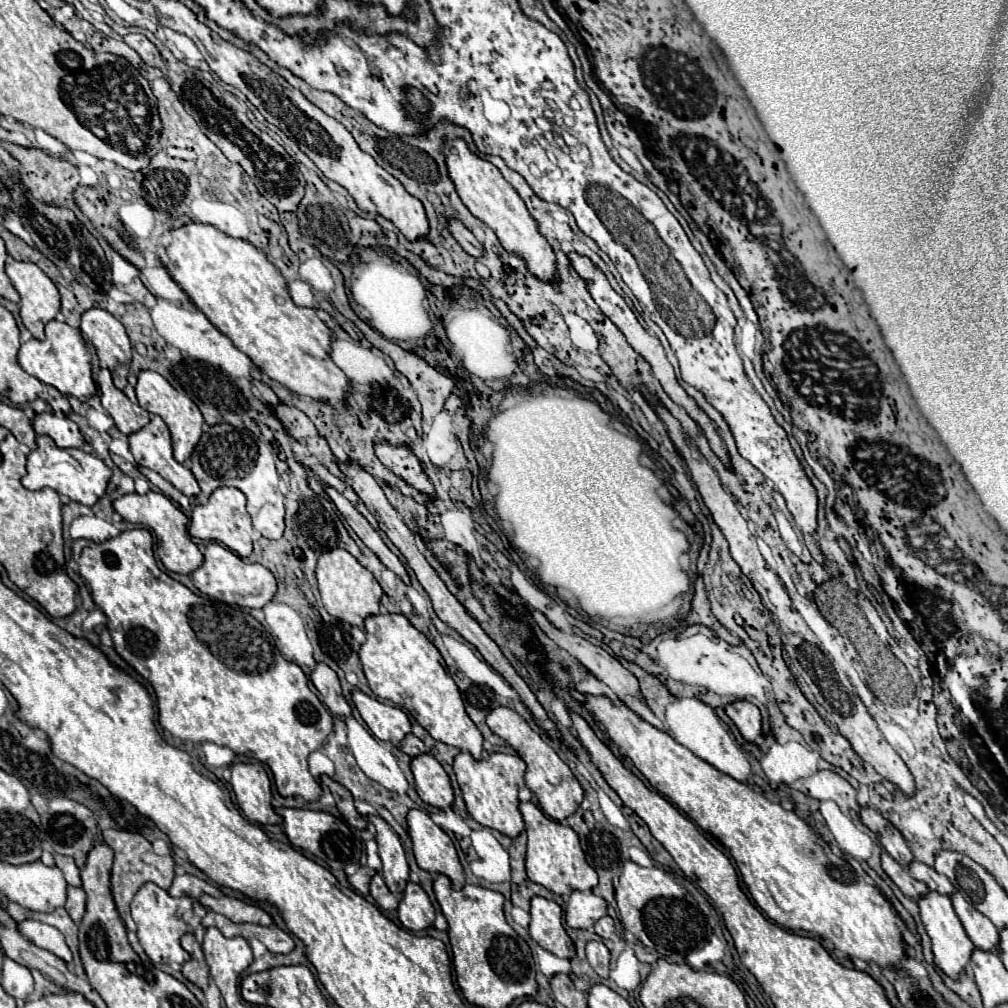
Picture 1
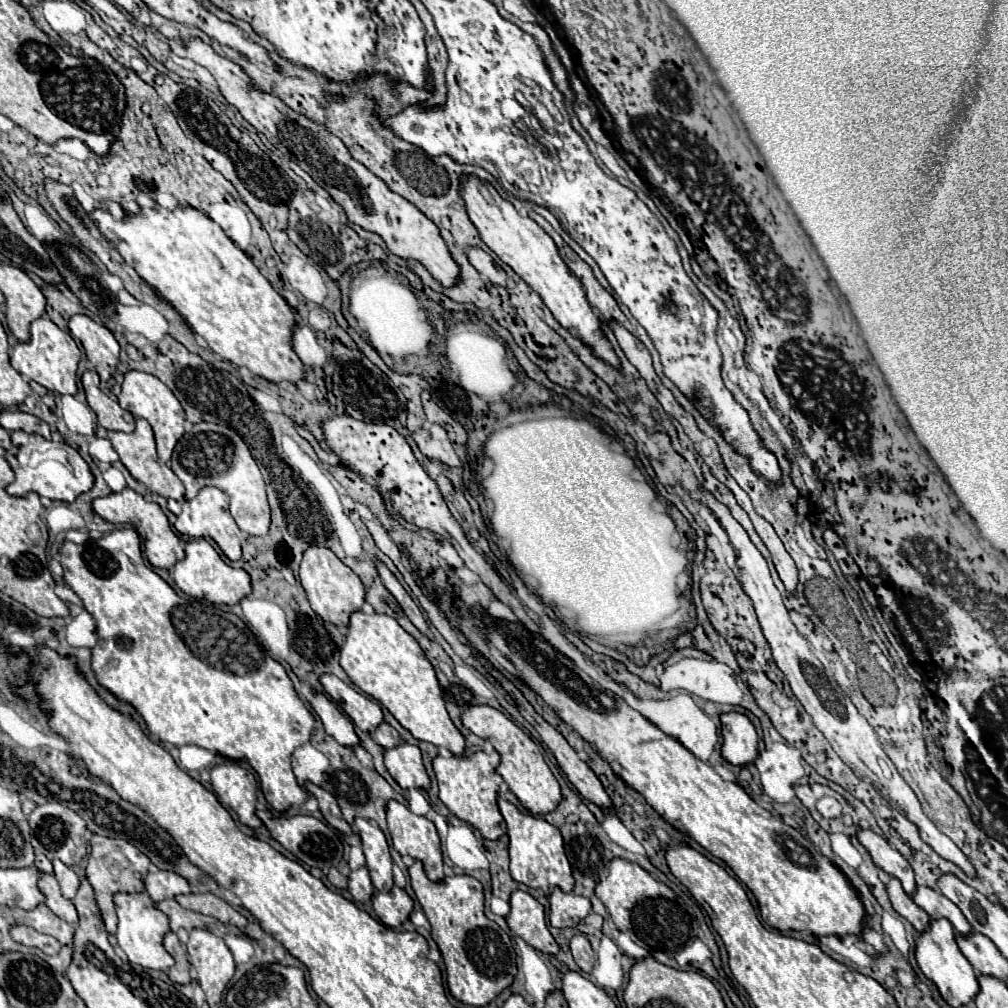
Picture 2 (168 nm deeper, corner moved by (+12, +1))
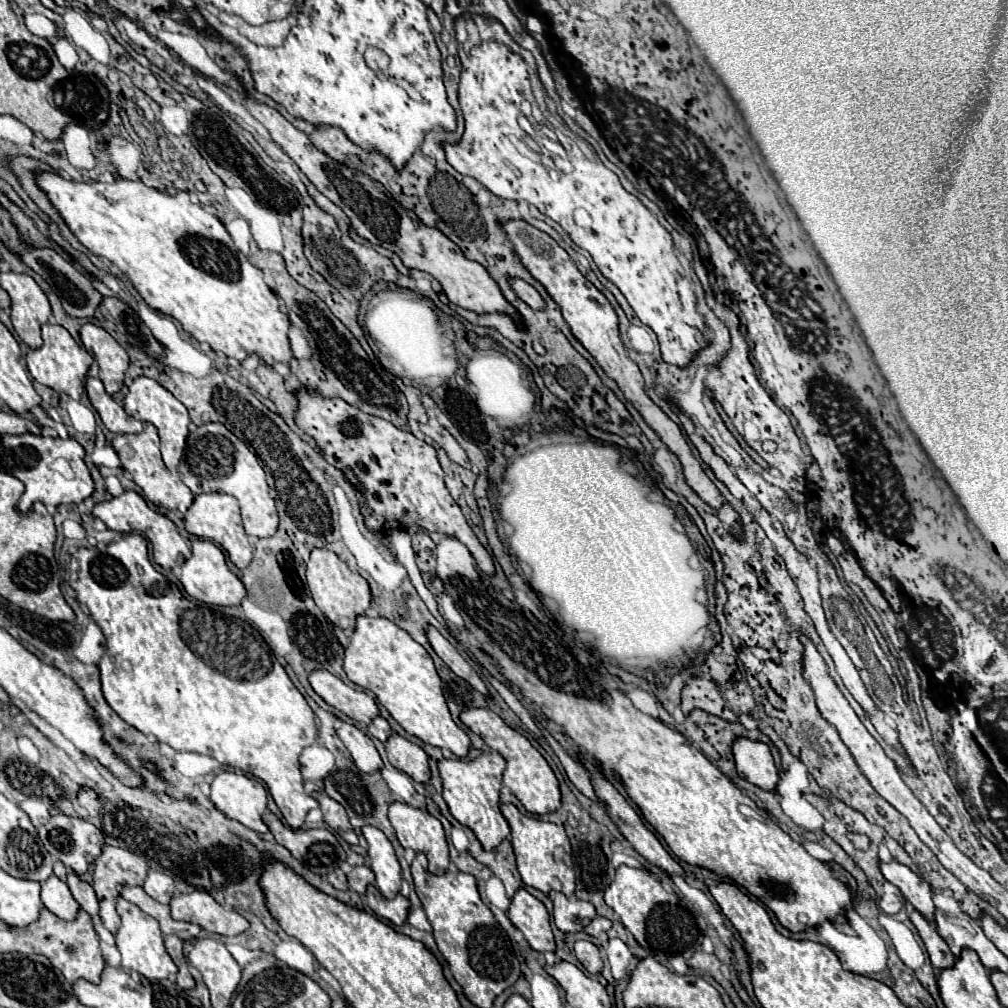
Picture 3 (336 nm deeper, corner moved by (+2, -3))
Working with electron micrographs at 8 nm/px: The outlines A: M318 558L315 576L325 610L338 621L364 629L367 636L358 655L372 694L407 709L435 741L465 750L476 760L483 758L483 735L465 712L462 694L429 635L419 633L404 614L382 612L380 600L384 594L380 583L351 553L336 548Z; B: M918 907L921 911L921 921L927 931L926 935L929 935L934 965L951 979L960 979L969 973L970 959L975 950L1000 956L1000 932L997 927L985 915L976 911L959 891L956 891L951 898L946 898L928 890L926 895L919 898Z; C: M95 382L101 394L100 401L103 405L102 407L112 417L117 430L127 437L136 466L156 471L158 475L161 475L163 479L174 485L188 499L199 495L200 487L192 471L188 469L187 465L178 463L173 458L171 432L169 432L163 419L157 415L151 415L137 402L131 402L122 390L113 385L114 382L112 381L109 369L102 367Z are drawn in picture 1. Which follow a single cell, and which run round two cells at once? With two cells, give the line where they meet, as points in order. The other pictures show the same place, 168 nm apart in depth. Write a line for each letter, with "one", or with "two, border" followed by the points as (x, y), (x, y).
A: two, border (382, 612), (369, 614), (363, 621), (364, 628)
B: two, border (950, 898), (954, 913), (958, 917), (966, 936), (976, 949)
C: two, border (151, 415), (146, 424), (126, 436)

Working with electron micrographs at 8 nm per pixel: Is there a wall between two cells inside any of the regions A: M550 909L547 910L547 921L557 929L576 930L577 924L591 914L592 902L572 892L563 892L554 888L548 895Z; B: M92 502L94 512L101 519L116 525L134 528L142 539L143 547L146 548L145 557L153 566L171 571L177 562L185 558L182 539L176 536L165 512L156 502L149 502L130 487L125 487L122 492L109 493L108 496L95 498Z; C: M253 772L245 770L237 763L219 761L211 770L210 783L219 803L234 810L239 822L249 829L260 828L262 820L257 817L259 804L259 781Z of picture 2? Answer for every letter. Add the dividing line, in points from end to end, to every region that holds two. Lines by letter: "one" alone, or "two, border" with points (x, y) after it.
A: one
B: one
C: one

